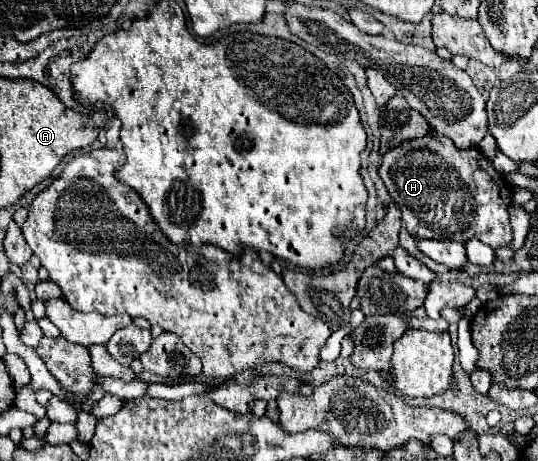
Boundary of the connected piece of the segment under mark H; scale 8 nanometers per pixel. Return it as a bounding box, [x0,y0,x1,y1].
[378,135,512,249]

